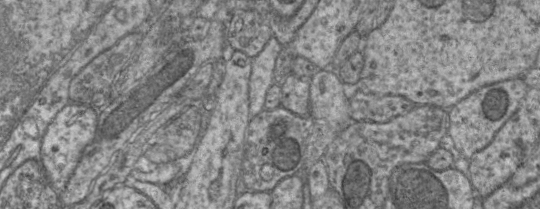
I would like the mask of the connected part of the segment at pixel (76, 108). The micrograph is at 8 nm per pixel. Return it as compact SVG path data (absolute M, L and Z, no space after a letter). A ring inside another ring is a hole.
M68 103L49 124L41 144L39 161L52 187L60 193L75 171L85 147L95 137L99 110L83 105Z

